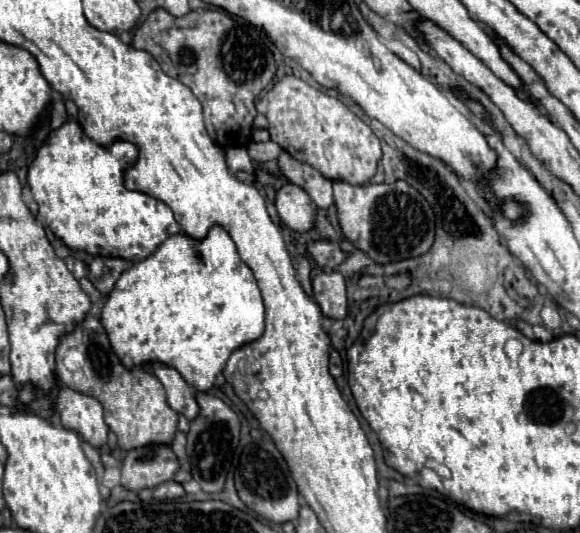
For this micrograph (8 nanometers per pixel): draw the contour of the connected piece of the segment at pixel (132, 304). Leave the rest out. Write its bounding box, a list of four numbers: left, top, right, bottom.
[100,224,265,392]

